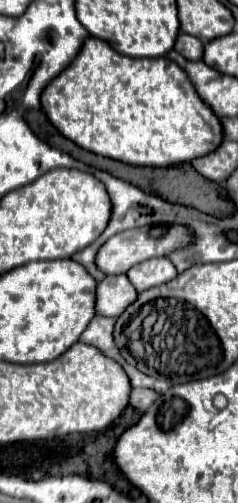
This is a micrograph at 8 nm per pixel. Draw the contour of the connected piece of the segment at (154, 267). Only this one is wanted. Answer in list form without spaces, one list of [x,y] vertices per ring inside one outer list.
[[[151,258],[149,262],[141,262],[133,266],[133,270],[127,270],[127,278],[137,292],[143,292],[151,286],[165,284],[175,276],[177,276],[177,270],[167,258]]]

